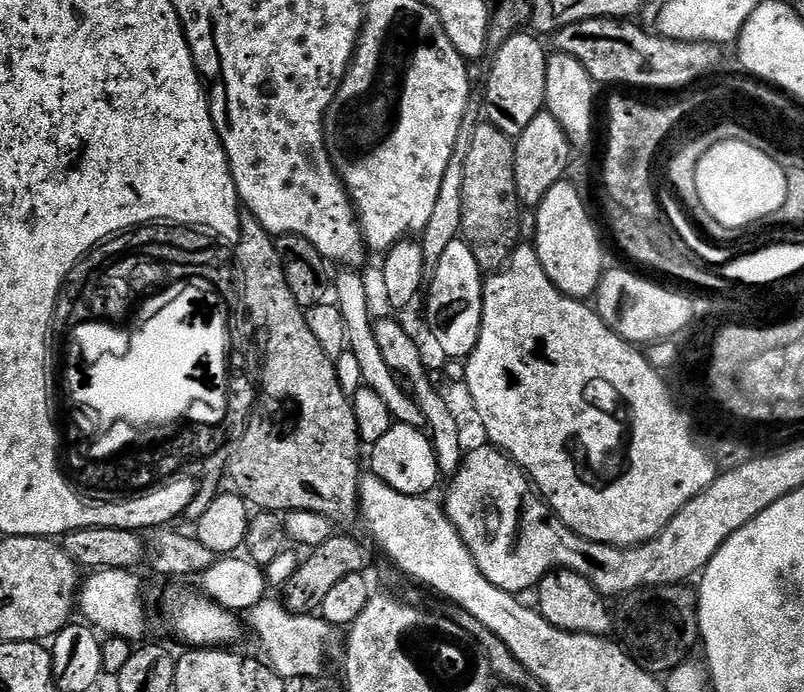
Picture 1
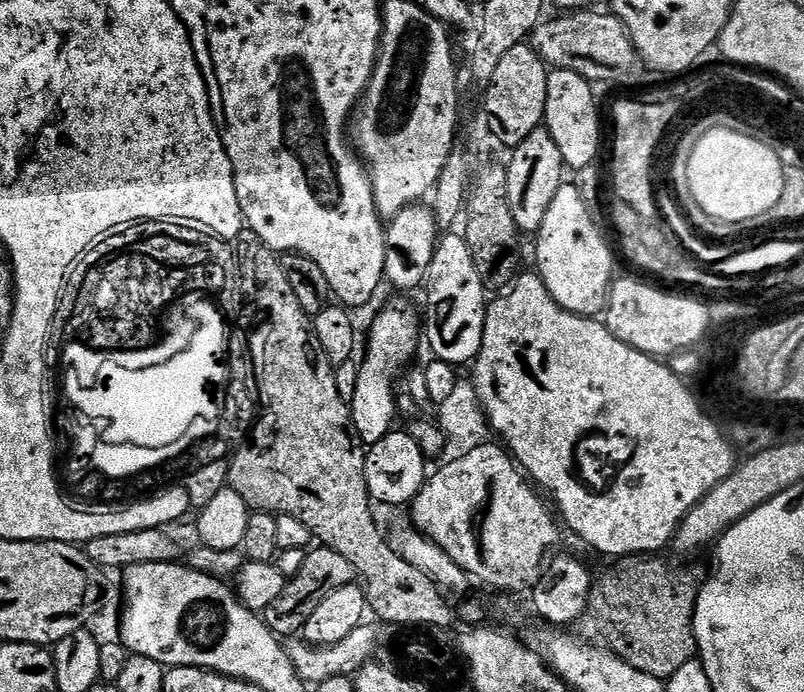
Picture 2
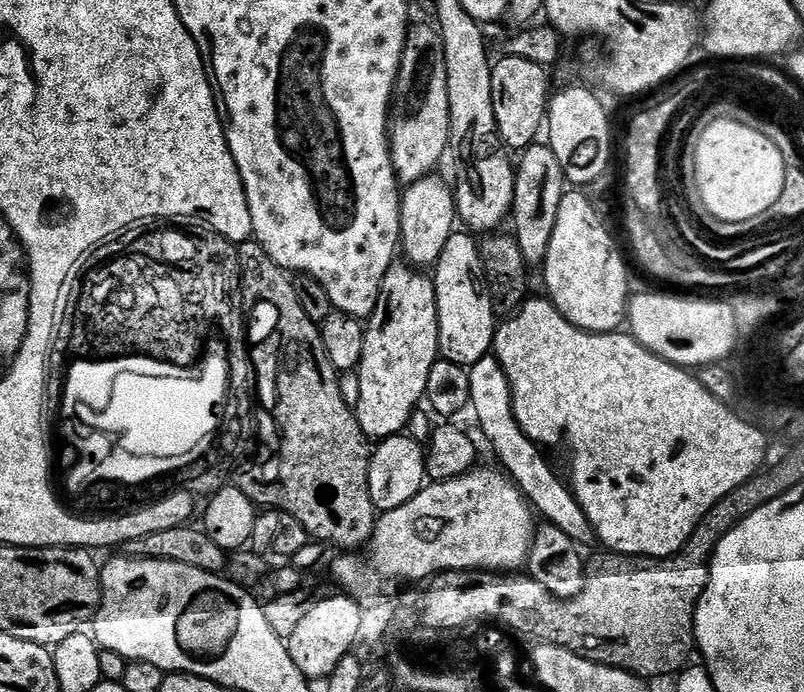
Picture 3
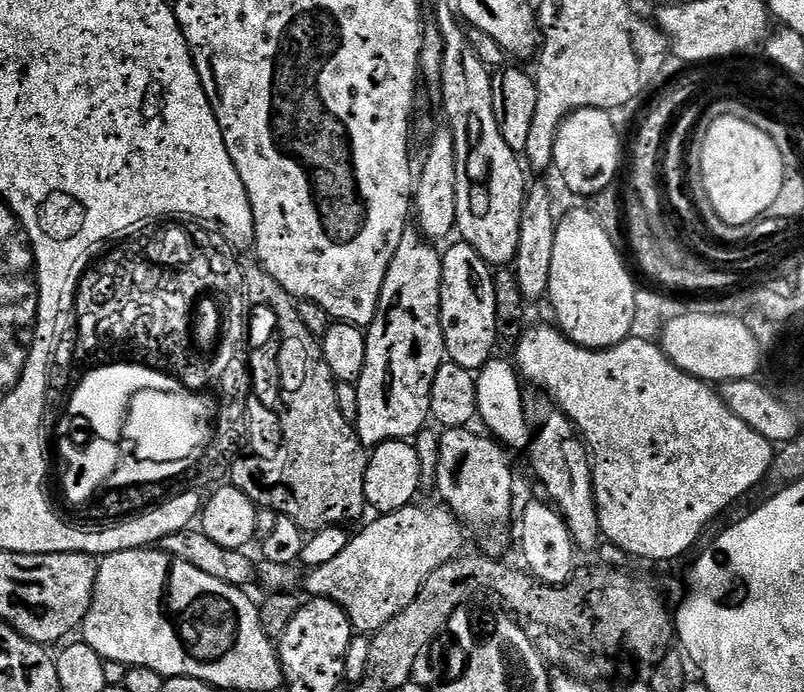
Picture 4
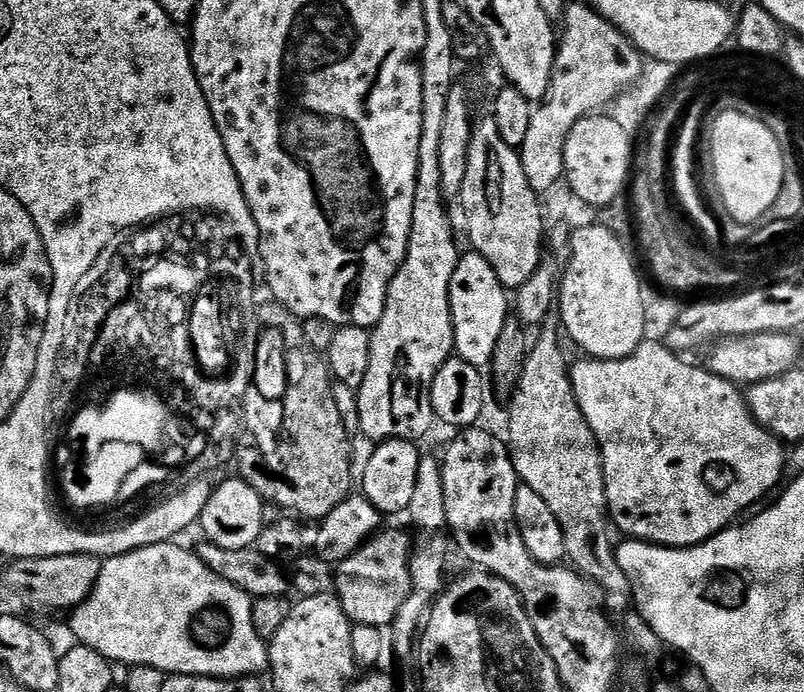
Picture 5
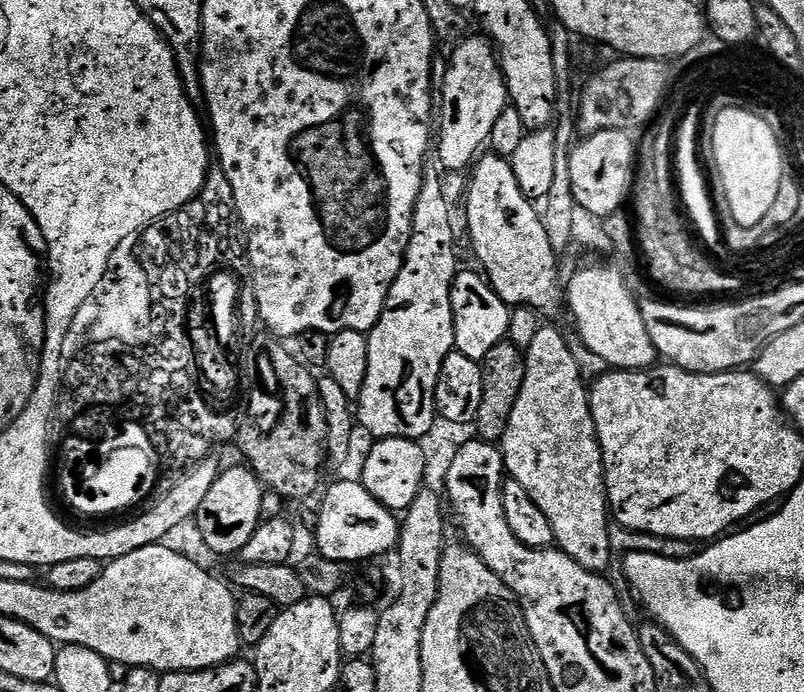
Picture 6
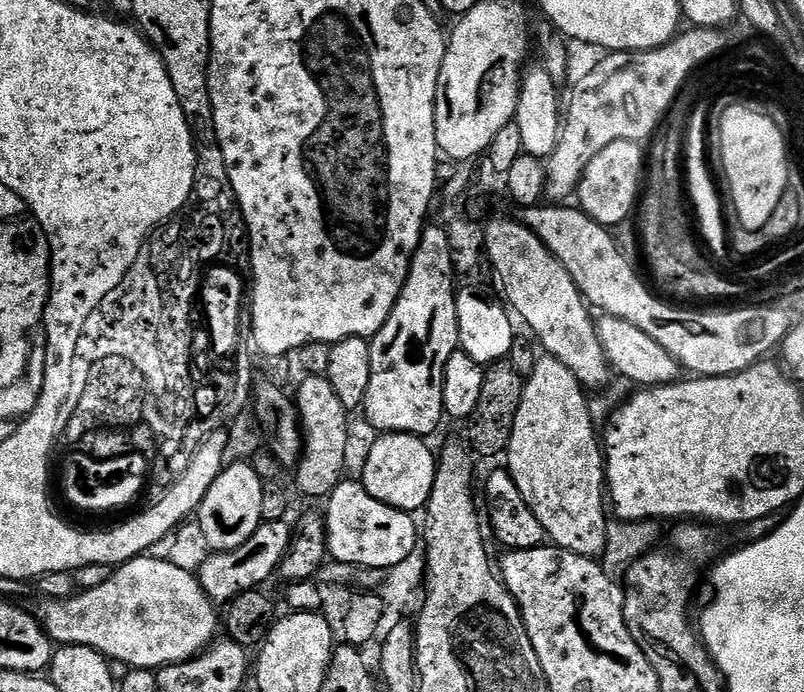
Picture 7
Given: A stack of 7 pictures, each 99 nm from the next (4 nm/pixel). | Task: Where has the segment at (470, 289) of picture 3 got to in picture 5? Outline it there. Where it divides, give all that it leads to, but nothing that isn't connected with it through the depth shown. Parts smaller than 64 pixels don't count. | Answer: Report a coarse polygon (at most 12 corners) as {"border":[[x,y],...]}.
{"border":[[486,258],[456,261],[448,305],[454,352],[491,365],[510,296]]}

